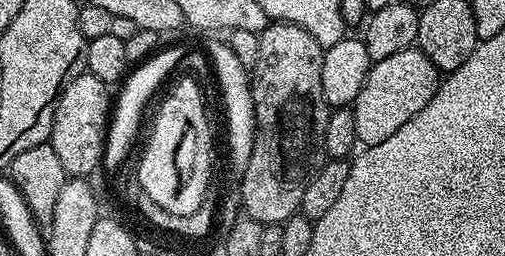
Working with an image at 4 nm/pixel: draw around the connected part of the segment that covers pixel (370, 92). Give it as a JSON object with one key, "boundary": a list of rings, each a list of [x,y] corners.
{"boundary":[[[419,47],[398,51],[398,55],[390,55],[390,59],[375,62],[362,83],[362,91],[358,91],[351,106],[357,142],[367,147],[390,139],[390,135],[394,135],[402,123],[414,119],[414,115],[418,115],[418,111],[422,111],[422,107],[434,99],[441,80],[441,70],[426,59]]]}

